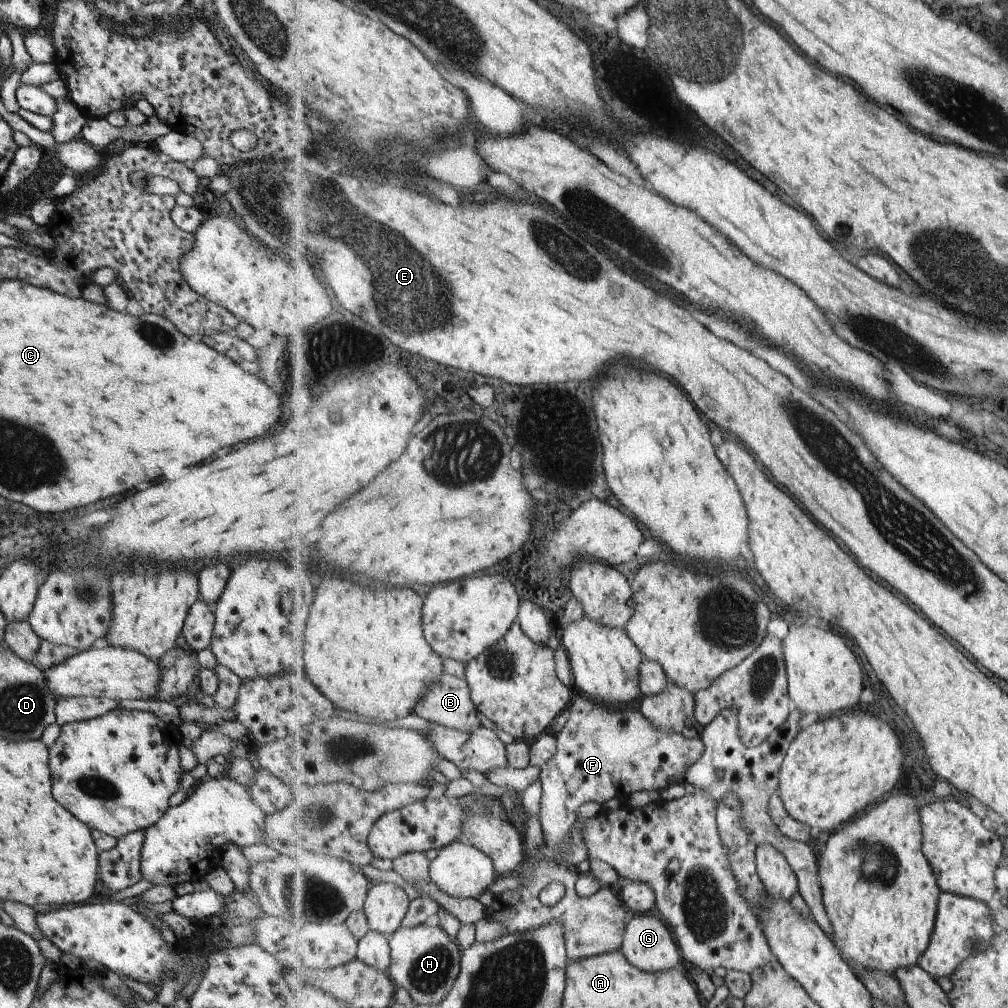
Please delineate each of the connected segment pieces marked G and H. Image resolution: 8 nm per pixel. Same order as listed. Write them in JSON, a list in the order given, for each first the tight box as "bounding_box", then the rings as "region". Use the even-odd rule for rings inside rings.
[{"bounding_box":[621,914,684,973],"region":[[[651,914],[631,916],[627,924],[621,952],[633,966],[637,966],[643,972],[655,973],[673,970],[684,965],[674,934],[661,917],[657,918]]]},{"bounding_box":[389,923,463,1005],"region":[[[424,923],[413,928],[399,928],[390,937],[393,961],[389,976],[419,1005],[441,1004],[457,984],[462,970],[463,951],[458,942],[451,938],[440,926],[427,926]]]}]

